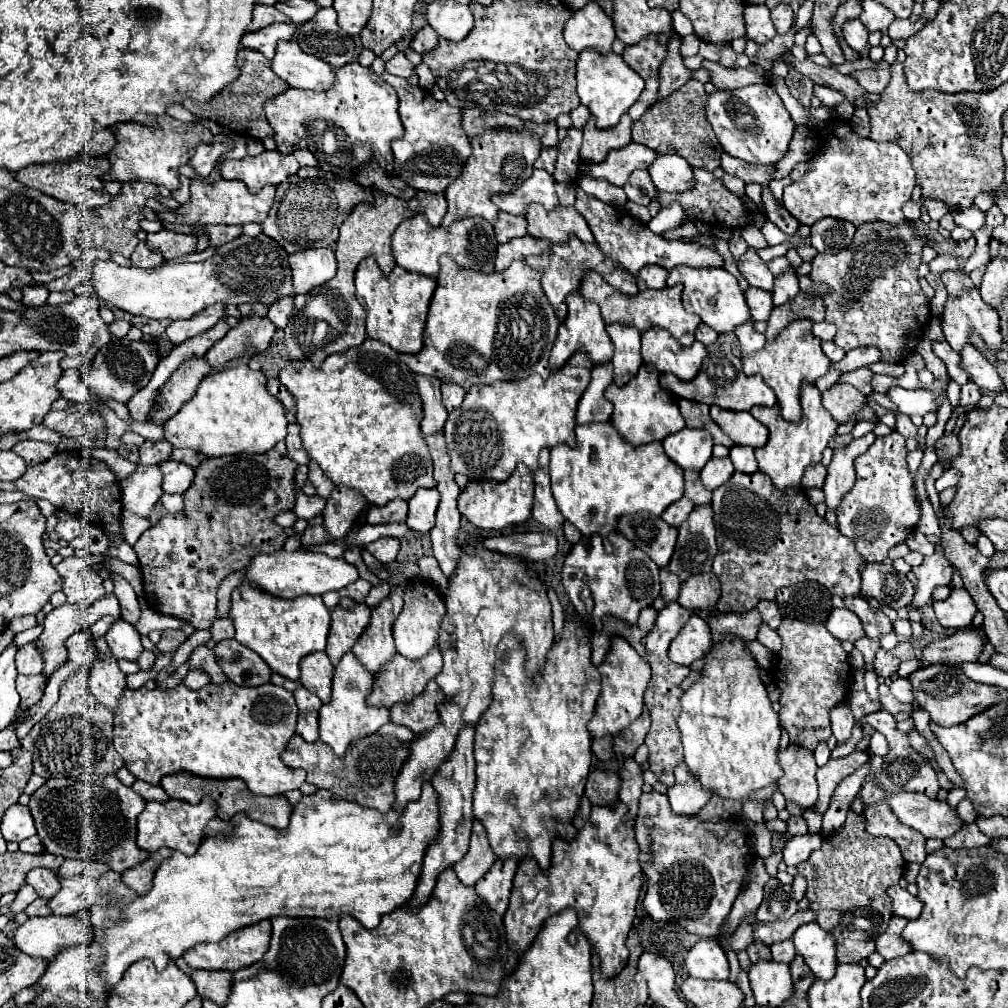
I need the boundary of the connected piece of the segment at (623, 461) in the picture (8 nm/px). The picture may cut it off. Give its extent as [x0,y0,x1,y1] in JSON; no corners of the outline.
[551,423,683,539]

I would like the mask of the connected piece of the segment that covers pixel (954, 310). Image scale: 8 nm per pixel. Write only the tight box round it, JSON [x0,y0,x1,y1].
[941,289,1003,353]

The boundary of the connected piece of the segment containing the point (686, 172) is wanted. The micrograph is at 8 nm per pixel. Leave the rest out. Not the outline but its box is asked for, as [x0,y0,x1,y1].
[649,155,693,191]

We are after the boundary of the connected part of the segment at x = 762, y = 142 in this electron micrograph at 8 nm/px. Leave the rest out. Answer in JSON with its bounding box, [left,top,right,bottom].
[705,83,795,165]

